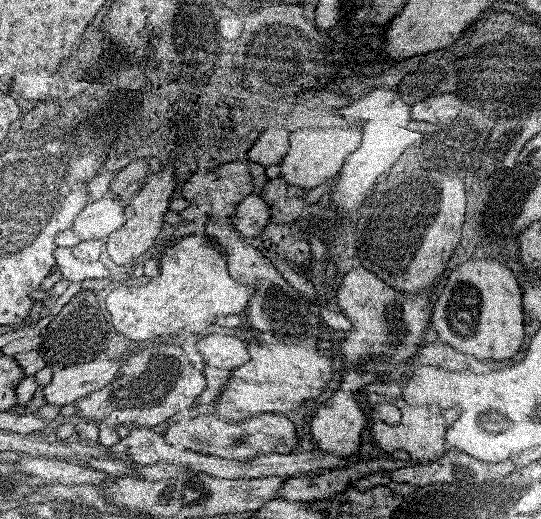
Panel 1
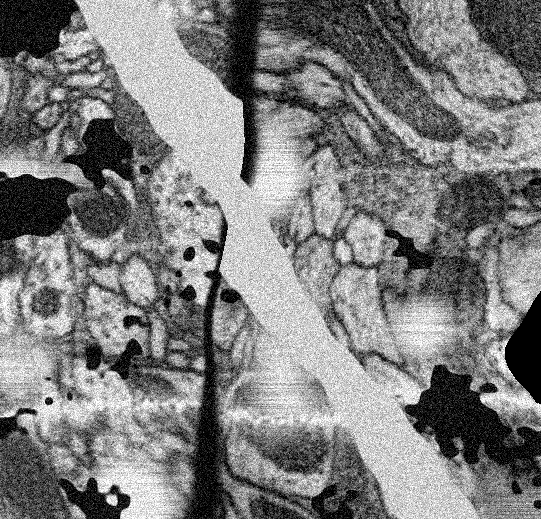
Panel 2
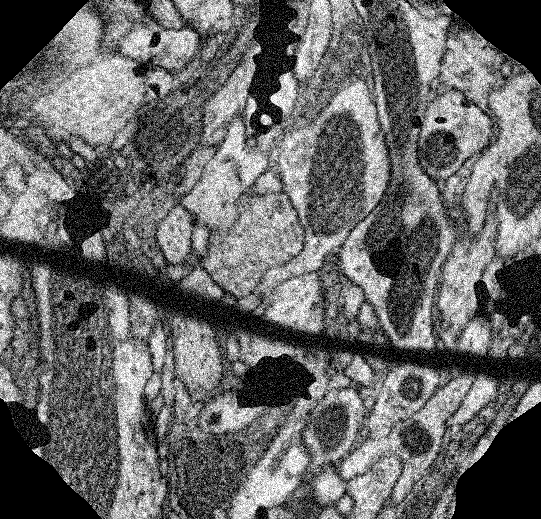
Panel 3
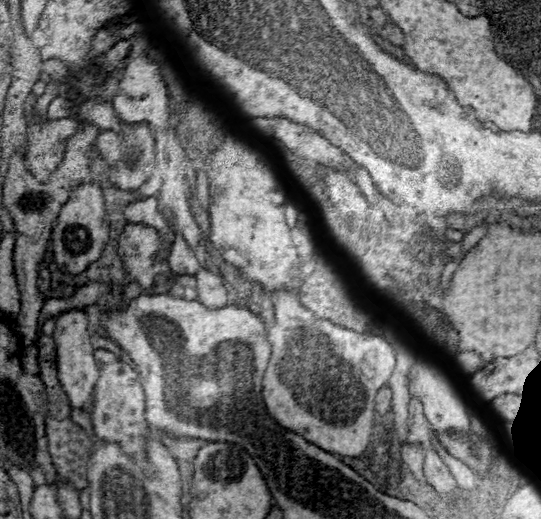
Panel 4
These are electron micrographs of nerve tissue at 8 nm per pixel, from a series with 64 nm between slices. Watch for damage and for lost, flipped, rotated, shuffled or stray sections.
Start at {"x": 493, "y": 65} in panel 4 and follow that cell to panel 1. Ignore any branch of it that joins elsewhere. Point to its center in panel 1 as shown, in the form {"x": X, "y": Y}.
{"x": 33, "y": 24}

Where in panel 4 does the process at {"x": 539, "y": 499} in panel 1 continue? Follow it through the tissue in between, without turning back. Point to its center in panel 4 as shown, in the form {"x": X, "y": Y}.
{"x": 45, "y": 509}

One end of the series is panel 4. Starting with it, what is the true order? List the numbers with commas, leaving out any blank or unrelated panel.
4, 3, 2, 1

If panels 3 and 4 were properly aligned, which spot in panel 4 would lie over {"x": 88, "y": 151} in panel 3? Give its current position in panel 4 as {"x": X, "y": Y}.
{"x": 465, "y": 255}

